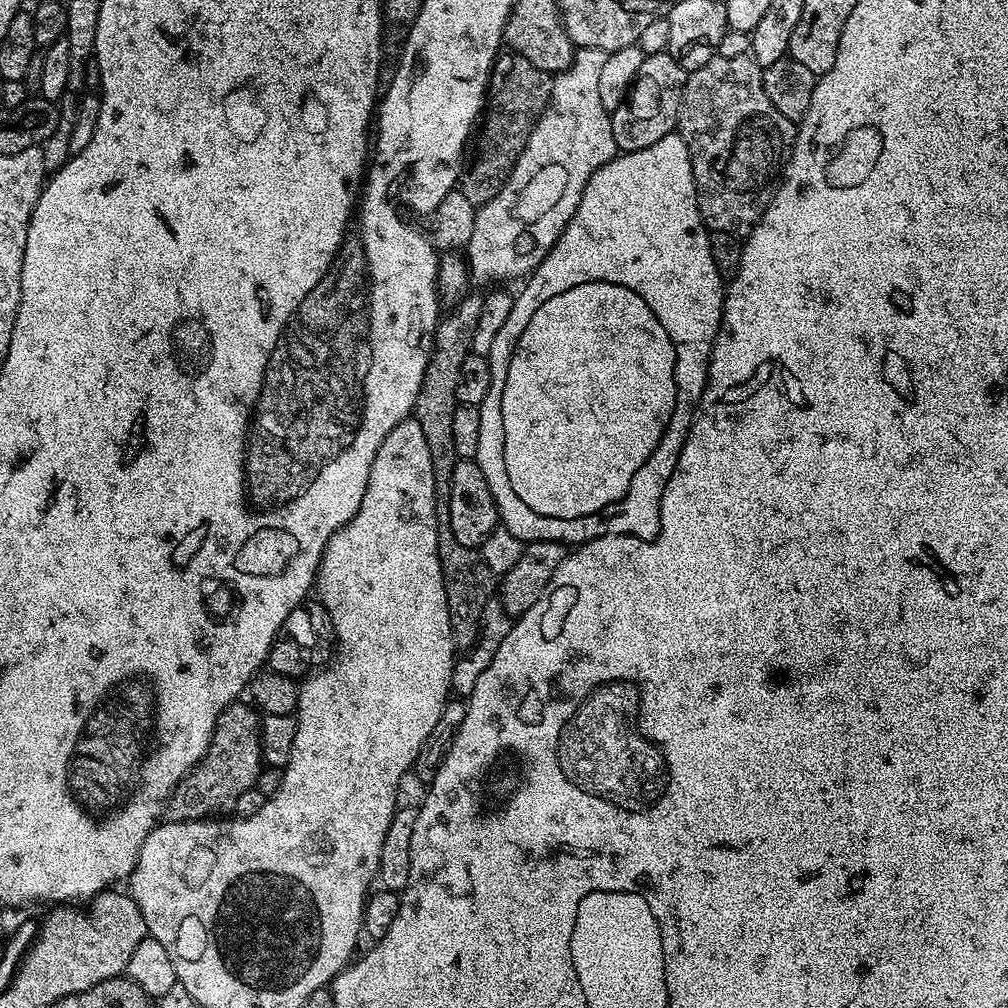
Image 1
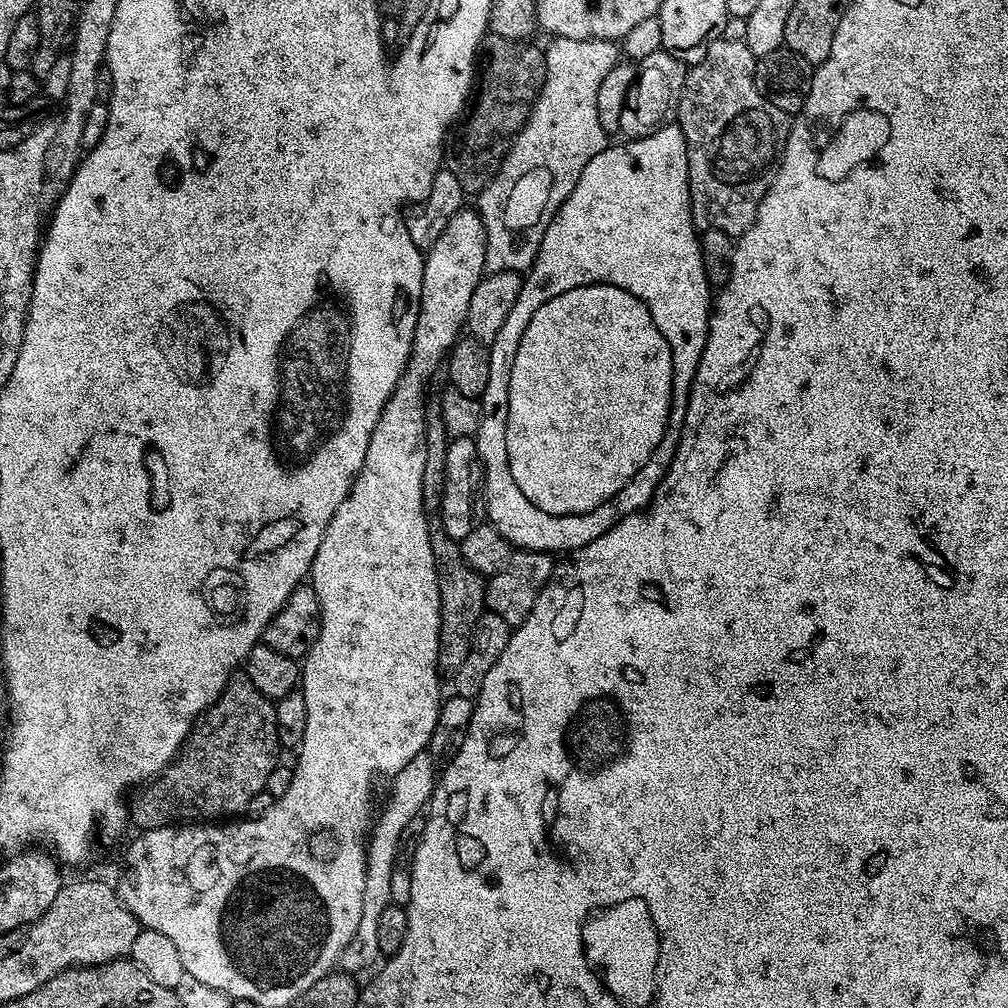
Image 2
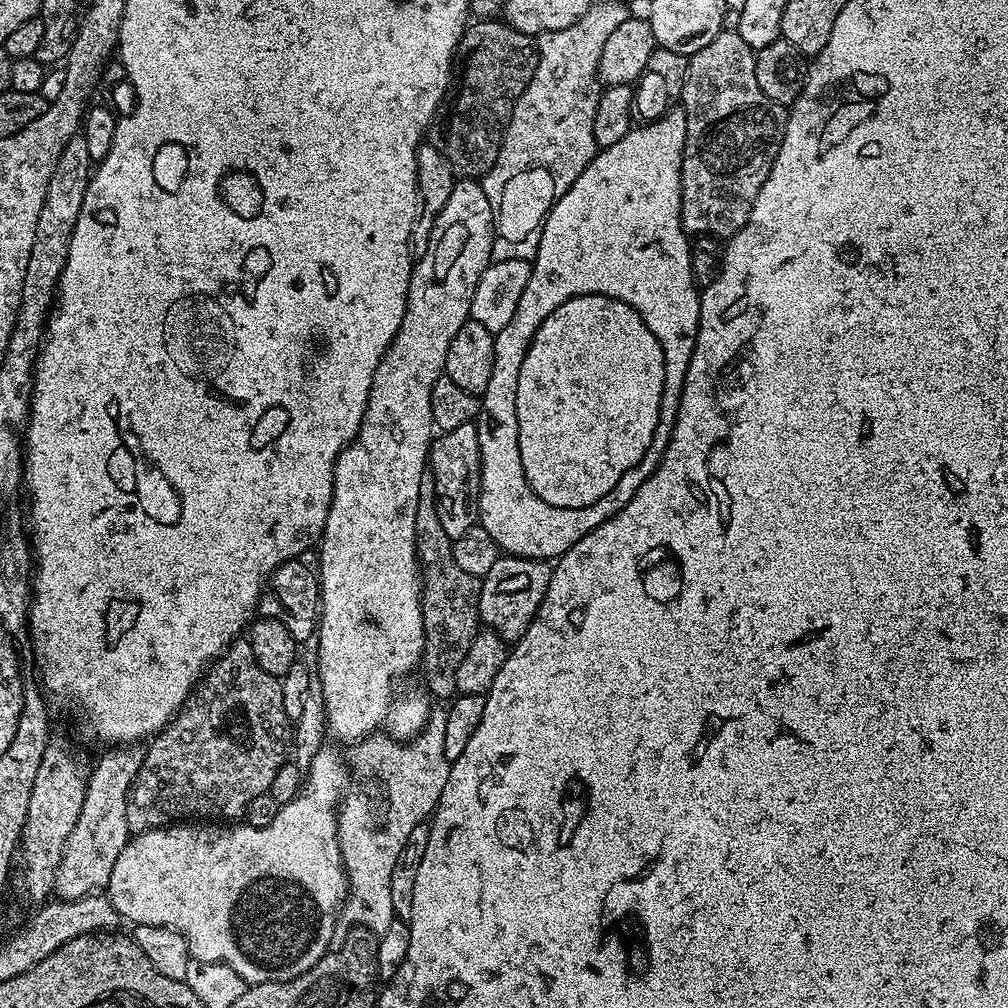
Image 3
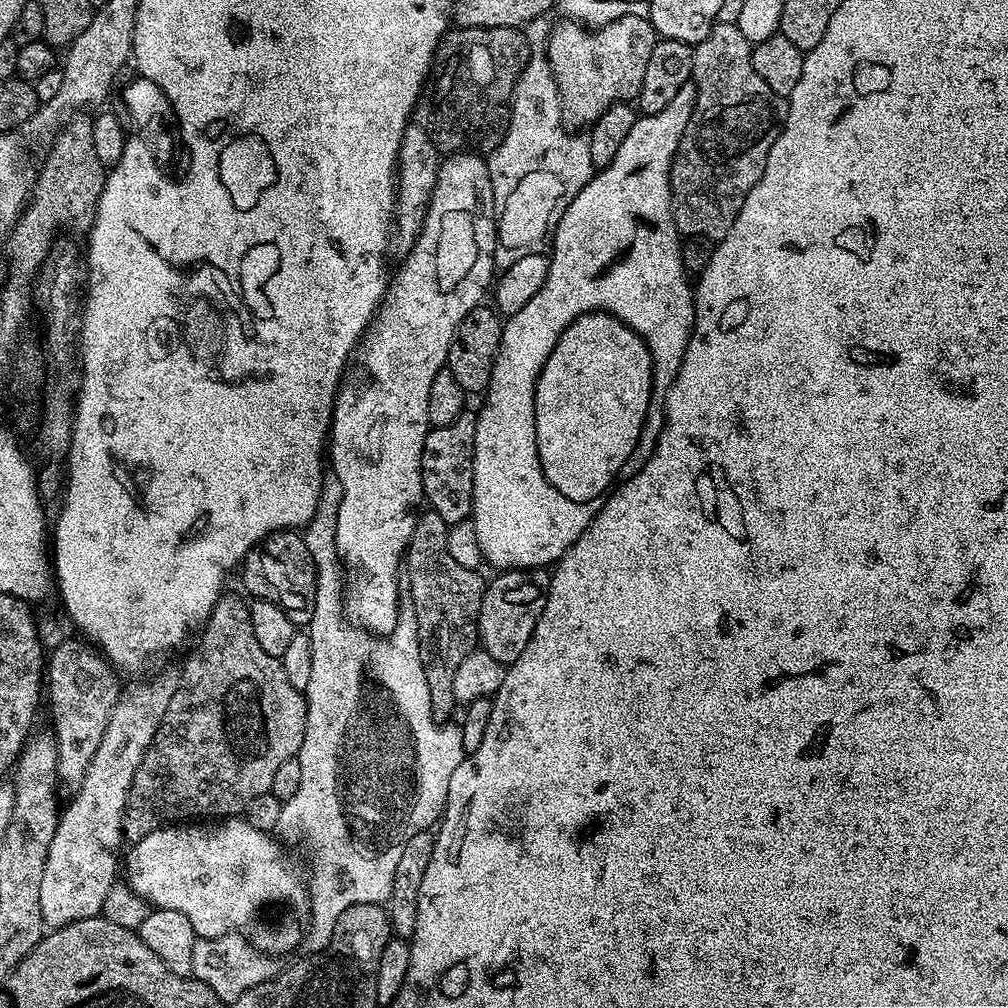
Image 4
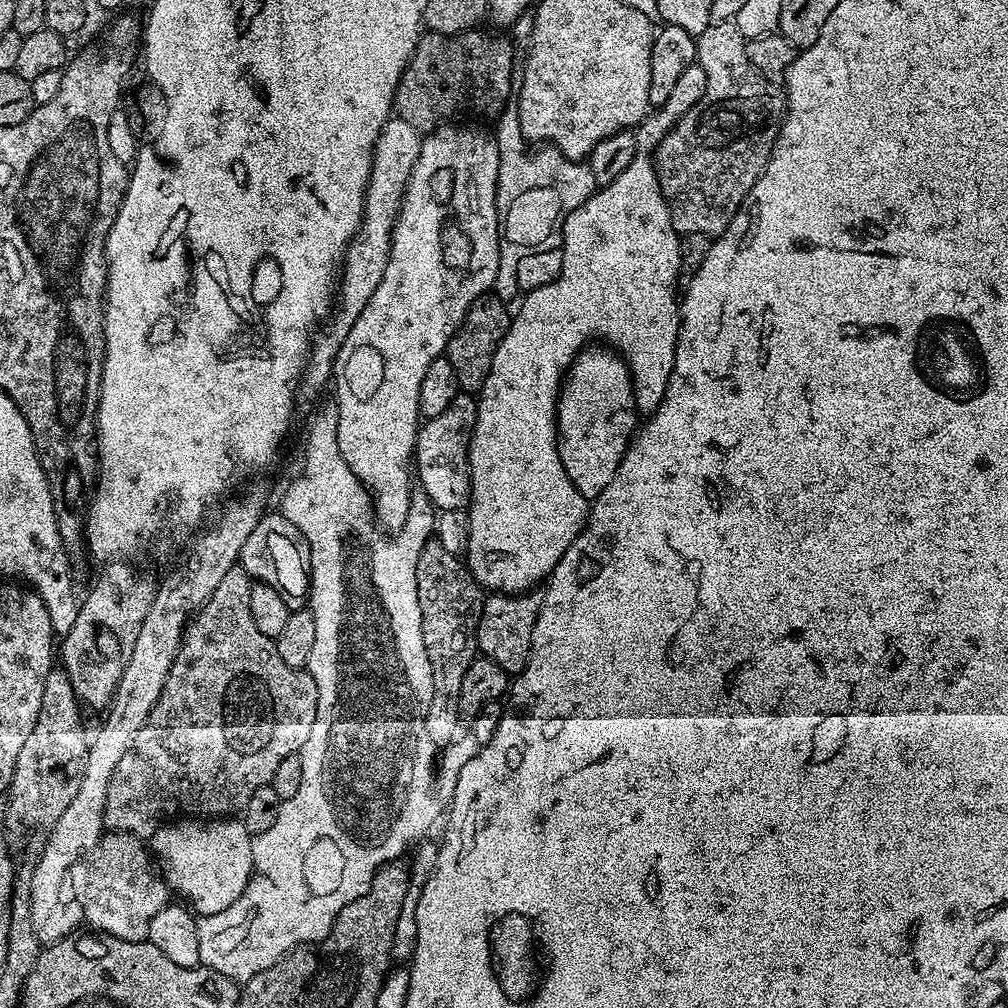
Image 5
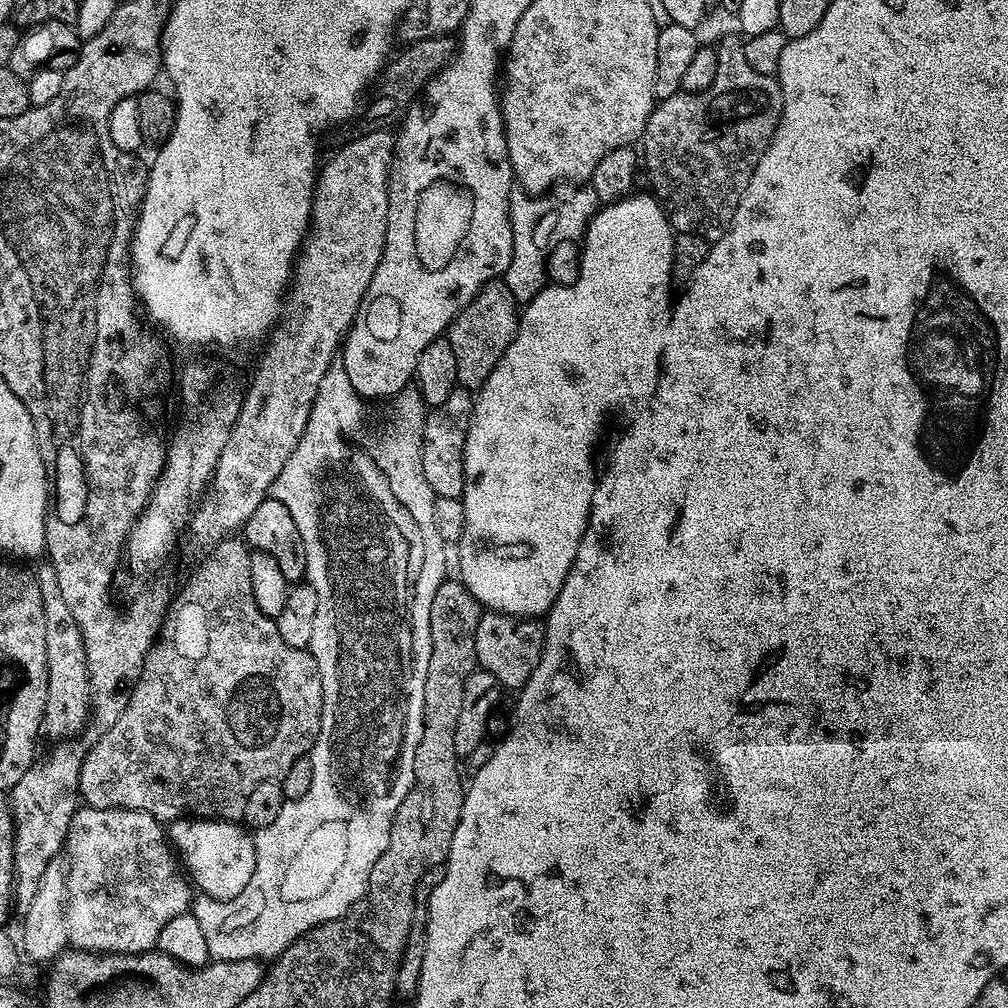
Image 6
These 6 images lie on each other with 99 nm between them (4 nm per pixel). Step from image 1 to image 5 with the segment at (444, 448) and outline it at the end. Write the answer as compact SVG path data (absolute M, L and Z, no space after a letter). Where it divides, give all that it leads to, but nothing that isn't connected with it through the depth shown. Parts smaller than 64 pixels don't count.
M434 538L426 542L422 554L418 558L418 596L422 606L422 642L426 646L426 654L430 658L430 674L434 682L434 690L430 698L430 710L426 710L426 730L432 743L437 746L447 745L457 739L456 731L460 728L460 691L462 678L466 678L466 670L478 659L476 646L476 627L484 609L485 589L478 581L473 580L465 561L461 557L450 554L450 550L442 550L442 542Z

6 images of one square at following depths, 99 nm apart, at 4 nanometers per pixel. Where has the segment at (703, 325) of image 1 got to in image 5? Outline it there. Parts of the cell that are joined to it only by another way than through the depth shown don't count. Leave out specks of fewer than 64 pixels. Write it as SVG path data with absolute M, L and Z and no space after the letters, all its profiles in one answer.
M697 62L686 66L686 71L678 78L678 82L670 93L670 98L666 98L666 102L653 107L645 116L644 121L636 125L634 129L636 156L630 162L630 166L626 166L626 170L622 170L622 174L618 174L618 178L614 178L614 182L597 187L590 199L582 202L582 206L578 206L578 210L574 210L568 215L564 223L560 276L554 278L554 282L550 282L546 286L538 286L538 290L527 293L519 301L519 304L521 303L520 309L517 312L515 309L498 350L494 350L494 362L490 362L490 374L478 393L476 425L472 431L472 441L468 451L470 474L472 475L472 498L466 509L470 522L470 542L466 553L466 567L472 573L473 580L478 581L480 587L485 590L491 590L496 594L524 594L535 589L539 580L540 583L547 581L548 577L552 575L554 566L558 566L562 554L566 554L566 550L574 542L576 535L584 529L584 523L588 520L589 497L582 495L574 486L574 482L570 482L570 478L560 461L560 452L556 449L556 400L560 397L561 383L568 367L576 359L576 355L583 352L585 347L593 342L603 342L619 352L624 361L628 363L628 369L632 375L632 389L636 395L637 405L641 409L655 409L666 394L666 386L670 382L670 374L674 370L674 354L680 333L680 300L678 299L678 288L676 292L676 279L682 276L682 269L680 267L680 236L670 222L668 207L662 198L662 190L658 186L658 174L656 173L653 153L662 142L662 138L666 138L666 134L682 118L682 114L686 114L696 105L698 98L702 98L702 94L706 94L706 70L702 70L702 66Z

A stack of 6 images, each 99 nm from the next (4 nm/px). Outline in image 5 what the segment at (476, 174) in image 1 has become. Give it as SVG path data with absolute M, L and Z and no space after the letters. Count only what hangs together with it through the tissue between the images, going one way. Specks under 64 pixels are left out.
M473 30L471 32L459 32L458 34L438 34L437 32L425 31L421 35L420 40L416 43L416 49L414 54L410 58L410 62L406 66L406 70L402 74L402 78L398 82L396 87L396 97L392 100L392 107L395 115L399 119L410 122L410 126L414 126L422 134L427 134L434 128L440 127L441 124L451 121L452 116L460 116L463 112L473 112L476 116L492 116L491 118L499 118L504 113L505 108L509 107L510 101L514 96L514 72L512 76L512 67L517 67L518 56L516 60L516 52L512 49L512 44L504 36L492 36L488 37L486 33L480 32L484 30Z

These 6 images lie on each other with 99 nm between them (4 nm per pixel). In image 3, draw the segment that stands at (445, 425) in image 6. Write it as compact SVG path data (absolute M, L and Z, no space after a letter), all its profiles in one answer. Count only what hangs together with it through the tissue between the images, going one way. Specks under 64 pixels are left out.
M475 423L457 426L449 432L440 432L428 448L427 471L434 478L434 498L438 506L438 522L453 541L462 538L466 530L478 523L480 515L480 475L482 458L478 446Z

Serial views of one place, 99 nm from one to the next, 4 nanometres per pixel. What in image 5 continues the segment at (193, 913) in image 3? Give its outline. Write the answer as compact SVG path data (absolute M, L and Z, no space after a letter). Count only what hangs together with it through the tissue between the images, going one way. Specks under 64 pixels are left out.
M188 818L183 822L165 823L150 837L150 848L157 861L164 860L162 876L169 889L175 895L177 892L178 895L185 896L180 898L187 901L191 911L200 916L226 910L226 906L237 900L252 879L252 836L236 818Z

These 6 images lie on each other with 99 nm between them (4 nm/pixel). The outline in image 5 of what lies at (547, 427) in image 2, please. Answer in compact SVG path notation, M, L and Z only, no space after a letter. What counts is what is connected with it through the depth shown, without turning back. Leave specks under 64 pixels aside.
M588 346L583 352L576 355L576 359L568 367L568 371L560 386L560 397L556 400L556 449L560 452L560 461L566 470L566 474L570 478L570 482L574 482L574 486L580 493L589 498L595 498L600 491L606 486L606 482L610 482L610 478L614 478L614 474L618 470L618 466L622 462L622 458L626 454L628 445L632 443L632 437L638 428L638 419L636 420L636 412L638 413L638 405L636 395L632 389L632 375L628 369L628 363L624 361L623 356L619 352L608 346Z

